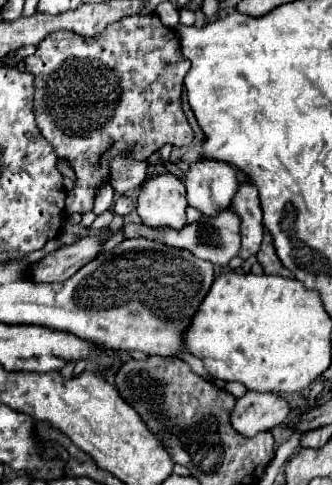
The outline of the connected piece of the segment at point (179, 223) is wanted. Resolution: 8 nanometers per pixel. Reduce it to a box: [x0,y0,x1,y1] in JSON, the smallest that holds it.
[137,174,187,230]

